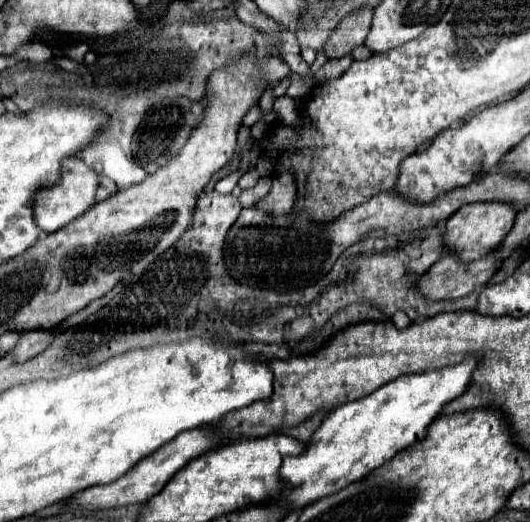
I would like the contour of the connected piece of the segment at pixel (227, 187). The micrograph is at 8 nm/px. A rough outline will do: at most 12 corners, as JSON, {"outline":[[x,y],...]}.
{"outline":[[234,172],[219,180],[215,190],[231,193],[242,173]]}

